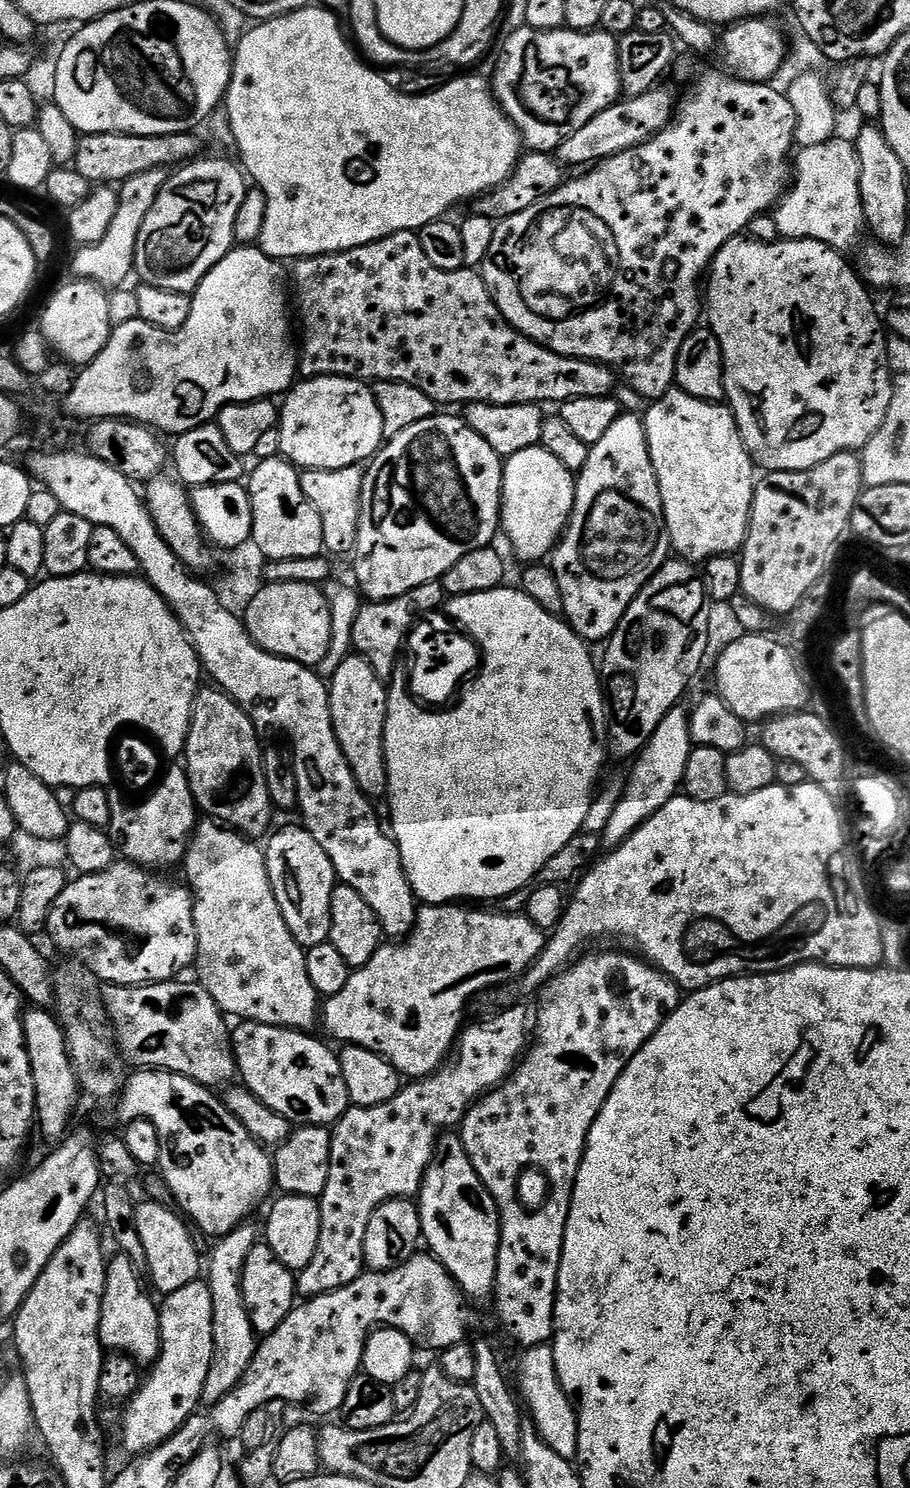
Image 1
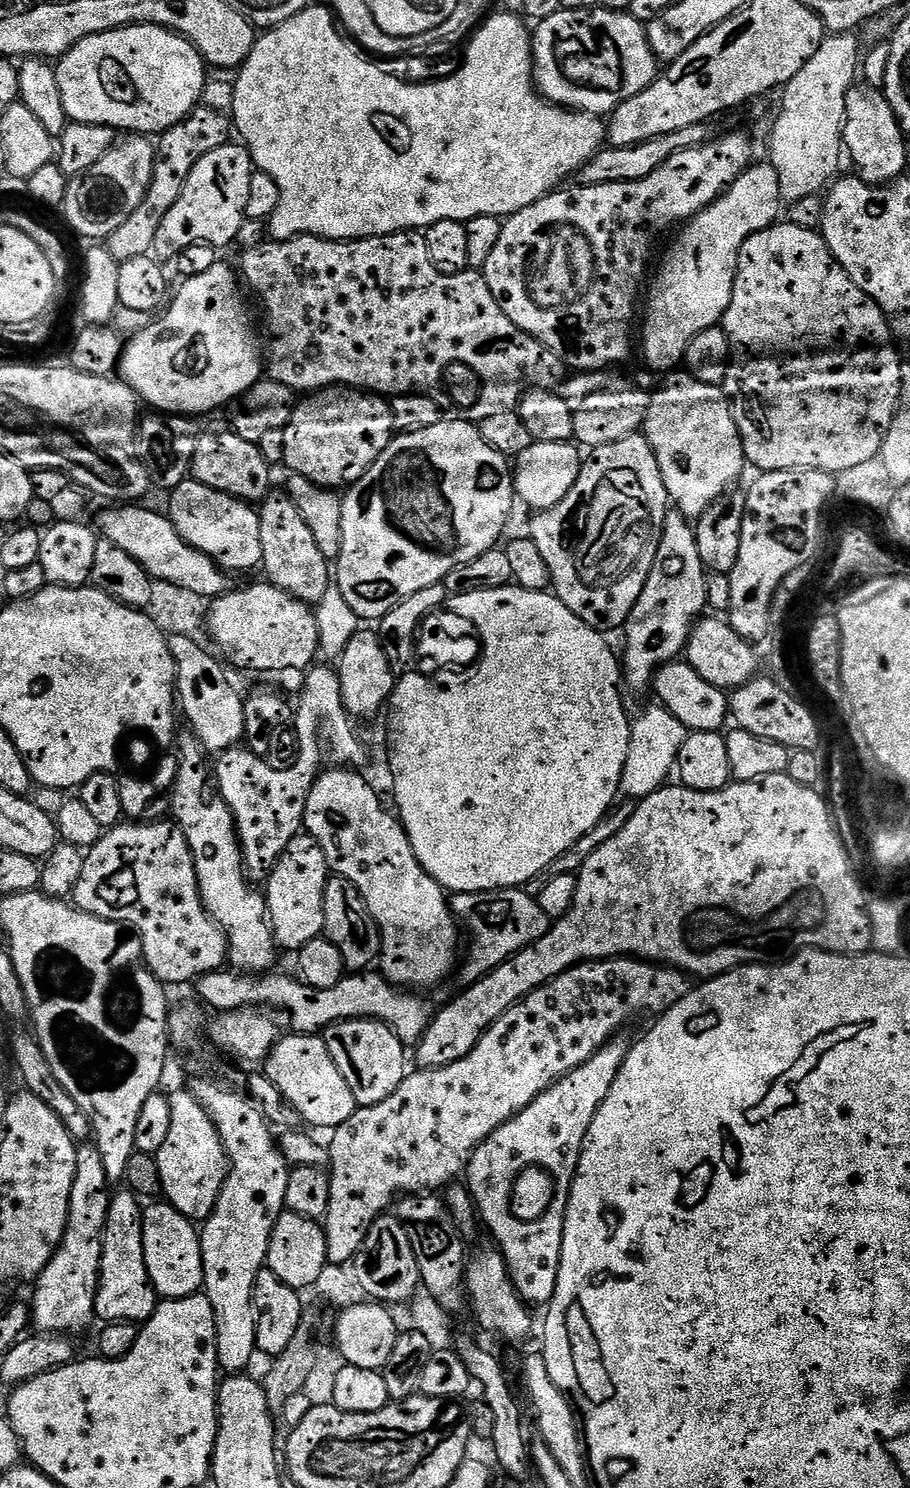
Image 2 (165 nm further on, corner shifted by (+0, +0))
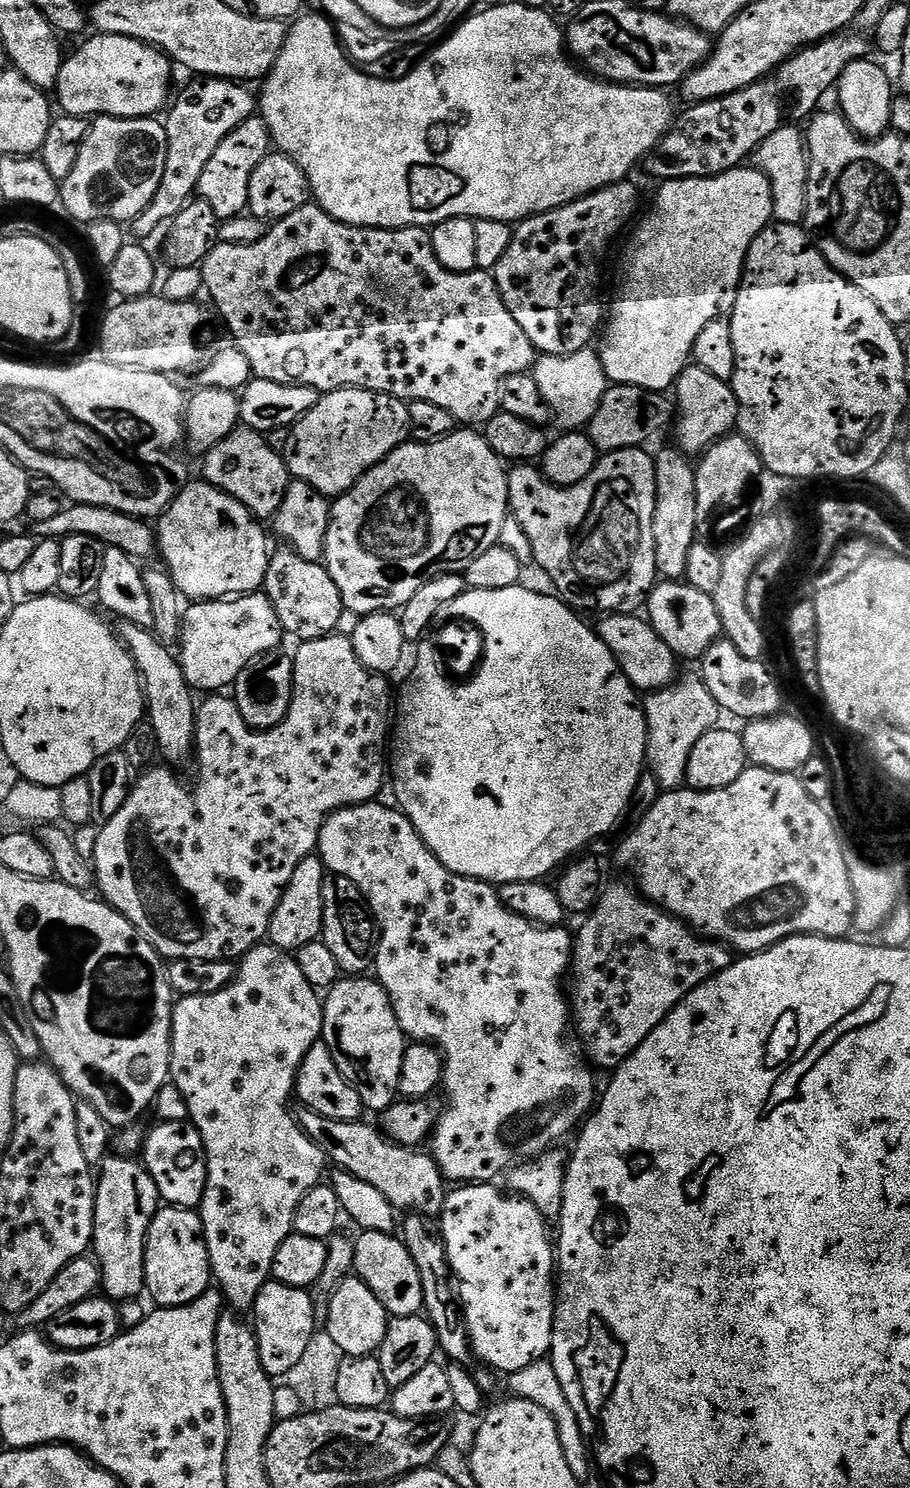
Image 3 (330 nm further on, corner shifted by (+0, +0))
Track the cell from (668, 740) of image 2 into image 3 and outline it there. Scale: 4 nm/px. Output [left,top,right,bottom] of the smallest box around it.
[643,679,722,790]

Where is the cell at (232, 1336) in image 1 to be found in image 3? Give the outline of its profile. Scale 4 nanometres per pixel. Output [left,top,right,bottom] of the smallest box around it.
[170,942,326,1314]

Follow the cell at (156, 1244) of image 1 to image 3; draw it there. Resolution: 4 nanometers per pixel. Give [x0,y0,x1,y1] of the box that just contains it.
[146,1207,213,1308]

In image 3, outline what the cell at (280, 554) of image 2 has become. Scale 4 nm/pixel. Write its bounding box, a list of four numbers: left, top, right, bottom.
[262,546,345,642]

